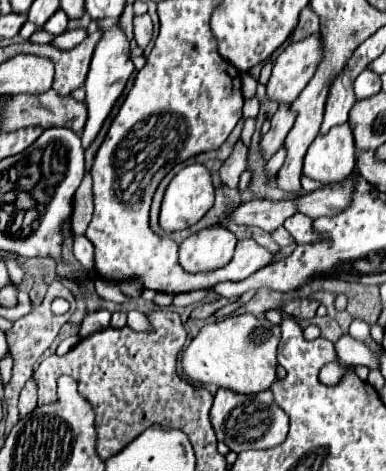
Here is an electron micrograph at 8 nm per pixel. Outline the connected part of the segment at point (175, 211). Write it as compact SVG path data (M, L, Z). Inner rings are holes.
M203 164L185 166L167 186L167 192L165 192L165 198L161 204L161 214L159 214L161 228L167 232L175 232L175 230L185 230L185 228L193 226L213 206L213 198L215 198L215 190L213 190L211 172Z

